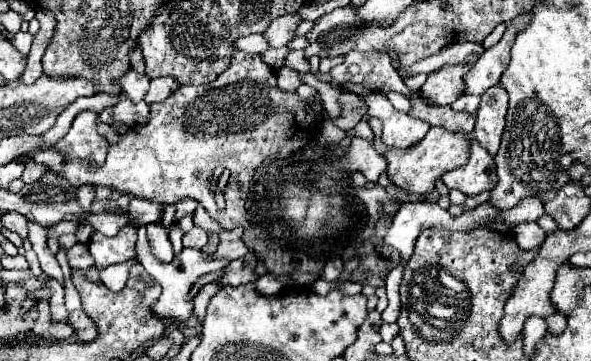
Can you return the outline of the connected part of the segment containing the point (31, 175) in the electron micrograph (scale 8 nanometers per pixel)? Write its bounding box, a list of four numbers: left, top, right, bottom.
[20,158,48,184]

